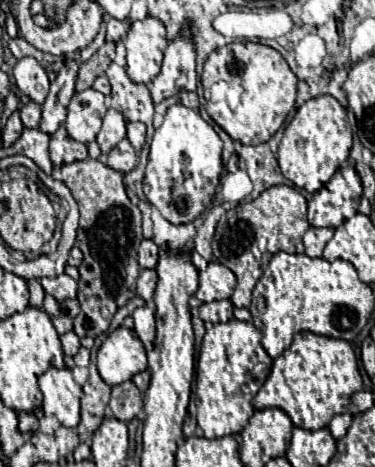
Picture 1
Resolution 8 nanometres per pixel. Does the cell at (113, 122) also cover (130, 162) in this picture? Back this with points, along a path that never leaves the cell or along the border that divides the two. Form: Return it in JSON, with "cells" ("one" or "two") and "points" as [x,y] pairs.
{"cells":"two","points":[[105,160],[107,154],[109,154],[109,152],[119,142],[121,142],[123,138],[126,137]]}

